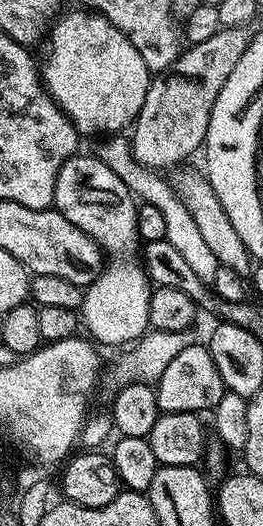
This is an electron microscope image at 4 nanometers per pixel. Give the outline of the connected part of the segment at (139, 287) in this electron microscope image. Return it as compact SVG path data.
M79 153L60 165L54 207L76 229L97 241L108 256L100 277L83 294L80 317L85 330L87 327L97 344L124 347L137 342L150 327L148 308L153 288L140 256L139 204L131 184L120 181L92 153Z

